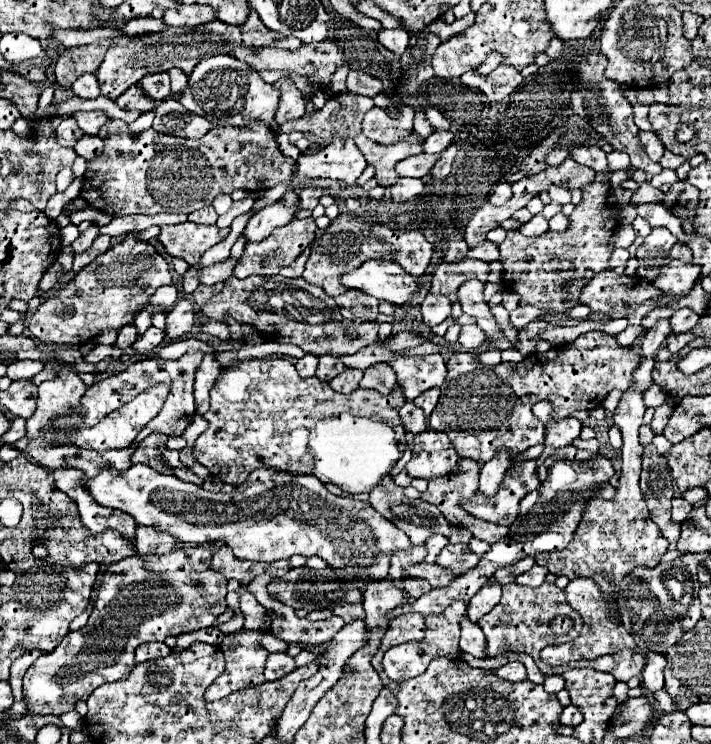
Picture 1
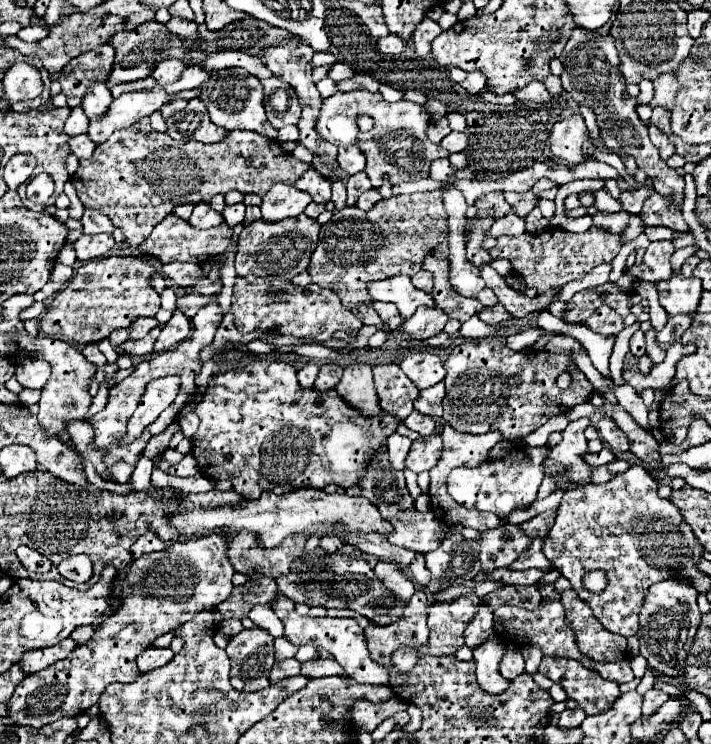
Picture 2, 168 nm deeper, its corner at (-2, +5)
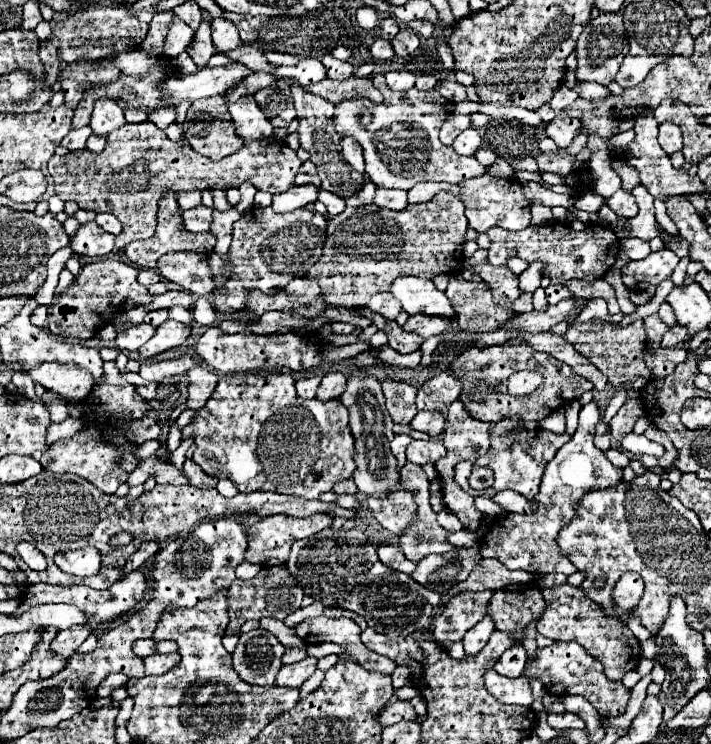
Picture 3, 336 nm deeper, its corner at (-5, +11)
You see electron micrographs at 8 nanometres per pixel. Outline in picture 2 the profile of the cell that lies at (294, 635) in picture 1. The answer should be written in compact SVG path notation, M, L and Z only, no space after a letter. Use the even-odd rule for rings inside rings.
M277 595L277 603L273 603L273 611L277 611L277 617L285 625L283 637L293 643L295 647L301 645L313 645L319 651L327 651L331 657L337 659L337 663L345 669L345 673L359 681L359 683L387 683L389 673L383 665L375 663L369 657L369 651L365 647L365 633L357 625L355 619L333 619L333 617L303 617L295 611L295 603L287 599L285 595Z

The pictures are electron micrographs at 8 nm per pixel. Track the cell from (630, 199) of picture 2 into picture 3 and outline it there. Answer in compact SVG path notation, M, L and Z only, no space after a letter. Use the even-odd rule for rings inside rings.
M616 191L610 199L606 199L606 205L618 215L618 217L634 217L638 213L638 205L634 201L634 197L628 191Z

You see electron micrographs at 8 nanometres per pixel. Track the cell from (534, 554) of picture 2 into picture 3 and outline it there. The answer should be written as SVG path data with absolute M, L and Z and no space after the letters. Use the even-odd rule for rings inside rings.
M592 401L580 409L578 429L572 435L572 441L568 441L548 463L540 491L534 497L536 511L532 515L518 515L508 513L506 517L494 519L482 541L480 541L480 555L482 557L494 557L502 561L508 569L522 569L532 575L546 575L546 573L564 573L572 575L578 569L568 561L564 553L560 553L560 547L556 545L558 531L576 517L576 505L580 503L580 497L590 491L602 491L608 487L614 487L622 481L622 469L614 467L606 455L594 447L592 439L596 435L596 423L600 421L600 409Z

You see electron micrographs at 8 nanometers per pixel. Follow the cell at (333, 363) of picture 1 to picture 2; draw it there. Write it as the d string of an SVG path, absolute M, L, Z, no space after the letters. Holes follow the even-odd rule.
M335 363L321 365L321 371L319 371L317 381L315 381L315 389L319 389L319 391L333 389L339 383L341 373L343 373L343 367L341 365L335 365Z

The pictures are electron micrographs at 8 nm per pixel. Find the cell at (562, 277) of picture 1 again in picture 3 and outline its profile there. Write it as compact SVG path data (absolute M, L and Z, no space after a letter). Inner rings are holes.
M562 223L552 225L528 225L522 231L506 231L500 227L492 227L486 231L492 239L492 247L488 251L488 263L492 265L506 265L510 257L522 257L528 263L542 261L546 263L544 275L548 275L554 283L568 281L568 279L586 279L594 281L604 277L604 273L614 265L618 255L618 239L616 233L610 229L600 227L588 227L586 231L572 231L570 227L564 227Z

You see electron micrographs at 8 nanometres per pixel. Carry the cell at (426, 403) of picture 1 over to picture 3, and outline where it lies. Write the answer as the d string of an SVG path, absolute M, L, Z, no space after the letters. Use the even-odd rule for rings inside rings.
M442 371L438 377L426 381L418 389L418 411L444 411L462 391L460 379L452 371Z

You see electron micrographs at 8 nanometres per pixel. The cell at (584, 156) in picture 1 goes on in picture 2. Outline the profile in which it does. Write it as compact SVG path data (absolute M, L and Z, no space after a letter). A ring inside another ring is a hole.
M563 119L557 121L549 133L549 145L557 159L579 165L593 161L593 157L583 157L583 143L589 139L589 133L583 131L583 119Z

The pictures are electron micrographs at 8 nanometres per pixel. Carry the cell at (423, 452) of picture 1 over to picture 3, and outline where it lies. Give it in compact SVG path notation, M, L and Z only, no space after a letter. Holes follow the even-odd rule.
M436 439L412 441L406 449L406 459L416 465L424 465L424 463L436 463L438 459L444 457L444 453L446 453L444 445Z

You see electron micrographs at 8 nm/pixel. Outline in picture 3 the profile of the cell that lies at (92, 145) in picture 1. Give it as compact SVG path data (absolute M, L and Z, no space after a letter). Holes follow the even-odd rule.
M80 127L80 129L72 129L64 139L62 139L62 147L66 147L68 151L78 151L86 147L88 137L92 135L90 127Z

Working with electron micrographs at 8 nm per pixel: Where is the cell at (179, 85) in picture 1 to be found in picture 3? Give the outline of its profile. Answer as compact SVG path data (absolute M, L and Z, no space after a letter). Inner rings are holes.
M156 109L156 111L152 111L150 115L148 115L148 119L154 123L154 125L158 125L158 129L166 129L170 123L174 123L174 117L176 117L176 113L174 113L174 109Z

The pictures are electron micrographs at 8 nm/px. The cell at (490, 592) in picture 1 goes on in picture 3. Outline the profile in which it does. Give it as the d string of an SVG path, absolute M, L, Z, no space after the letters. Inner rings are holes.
M484 617L484 621L480 621L480 625L474 625L466 637L464 637L464 651L466 655L476 655L484 649L484 645L488 643L490 635L494 631L494 625L492 625L492 619L490 617Z

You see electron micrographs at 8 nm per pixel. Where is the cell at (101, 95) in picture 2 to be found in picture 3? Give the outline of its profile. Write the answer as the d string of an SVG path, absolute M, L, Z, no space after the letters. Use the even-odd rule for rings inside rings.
M108 97L96 101L94 113L92 113L92 119L90 119L90 127L92 127L94 135L108 137L108 133L116 131L124 123L126 123L124 111L120 111L116 101L112 101Z

